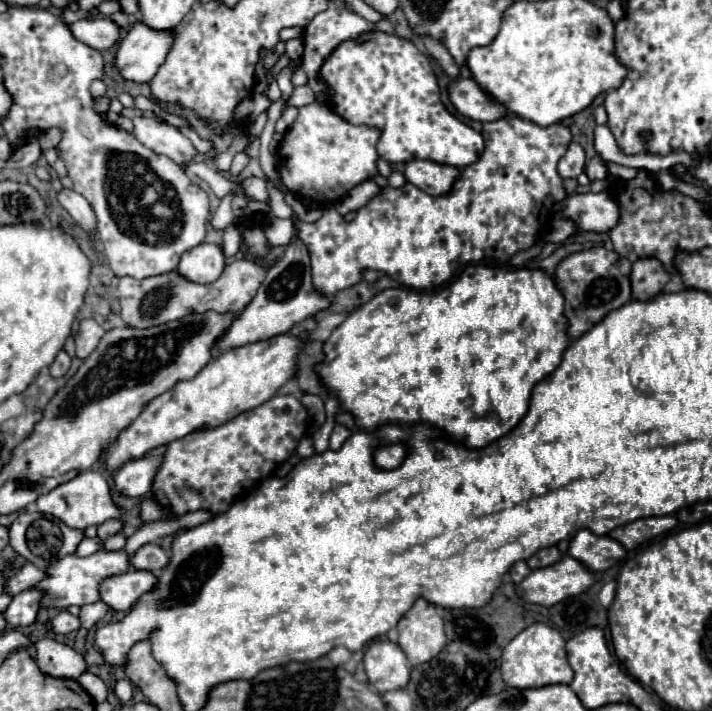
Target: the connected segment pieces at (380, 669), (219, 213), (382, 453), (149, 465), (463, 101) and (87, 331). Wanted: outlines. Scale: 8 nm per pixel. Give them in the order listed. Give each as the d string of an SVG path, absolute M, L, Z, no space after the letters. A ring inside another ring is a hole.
M374 641L364 653L368 683L378 691L404 689L410 679L410 665L404 651L390 641Z
M228 194L220 199L220 204L210 222L214 229L224 230L234 220L235 216L232 211L231 202L232 194Z
M400 443L378 447L374 453L374 461L382 469L396 469L404 461L404 457L406 457L406 449Z
M160 445L152 449L148 455L128 461L116 473L116 479L114 479L116 491L122 495L132 495L132 497L148 495L152 489L152 477L156 475L160 461L164 461L164 449L166 445Z
M460 77L458 81L452 81L448 93L454 107L474 121L496 121L496 117L504 117L508 113L506 107L492 99L474 79Z
M82 319L80 329L74 335L74 339L76 339L76 357L86 359L96 349L102 335L104 335L104 329L94 319Z

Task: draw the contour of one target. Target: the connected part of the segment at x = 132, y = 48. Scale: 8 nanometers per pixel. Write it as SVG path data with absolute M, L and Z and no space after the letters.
M138 21L124 37L124 41L120 41L116 67L124 79L152 81L152 77L164 63L172 43L174 31L152 29Z

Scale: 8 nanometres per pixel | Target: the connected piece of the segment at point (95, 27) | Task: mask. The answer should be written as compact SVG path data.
M96 17L76 21L74 25L70 25L70 31L76 39L98 51L110 49L120 37L120 27L112 19L96 19Z

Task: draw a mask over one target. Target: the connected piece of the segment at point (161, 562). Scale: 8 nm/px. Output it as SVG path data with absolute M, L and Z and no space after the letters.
M148 543L148 545L142 545L134 557L132 557L132 565L136 569L146 569L146 571L160 571L168 565L168 555L166 551L160 547L160 545L154 545L154 543Z

